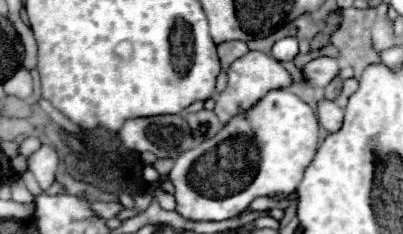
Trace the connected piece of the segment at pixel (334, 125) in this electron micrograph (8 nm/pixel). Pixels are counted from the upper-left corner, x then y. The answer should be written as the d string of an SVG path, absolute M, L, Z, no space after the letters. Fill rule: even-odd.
M326 98L318 100L320 126L324 126L328 132L336 132L336 130L340 130L342 120L344 120L344 110L340 106L336 106L332 100L326 100Z

